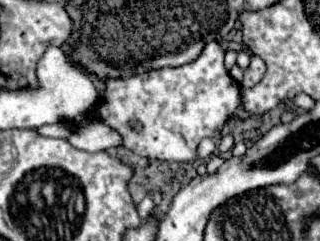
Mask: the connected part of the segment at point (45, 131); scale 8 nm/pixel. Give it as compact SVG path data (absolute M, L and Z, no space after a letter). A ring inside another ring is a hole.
M57 123L57 125L45 125L43 129L39 129L41 135L45 137L59 137L59 139L67 139L73 133L73 127L67 127L65 123Z

